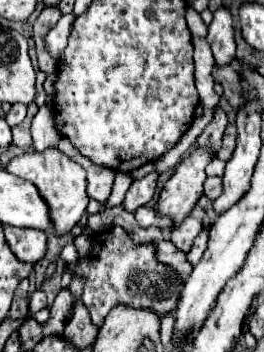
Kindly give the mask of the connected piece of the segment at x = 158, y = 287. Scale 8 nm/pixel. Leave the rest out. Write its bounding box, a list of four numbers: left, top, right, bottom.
[74,226,182,326]

